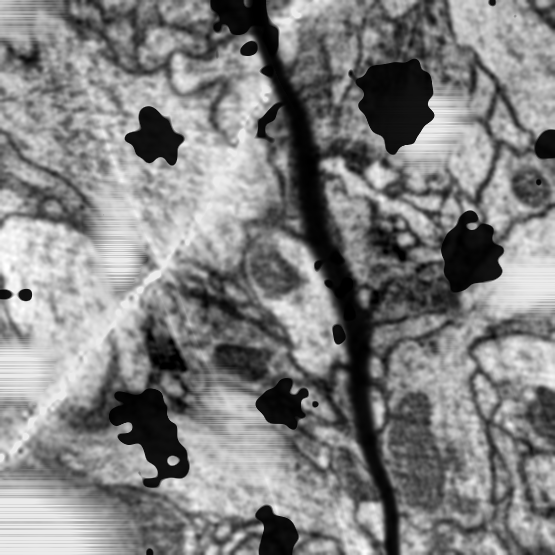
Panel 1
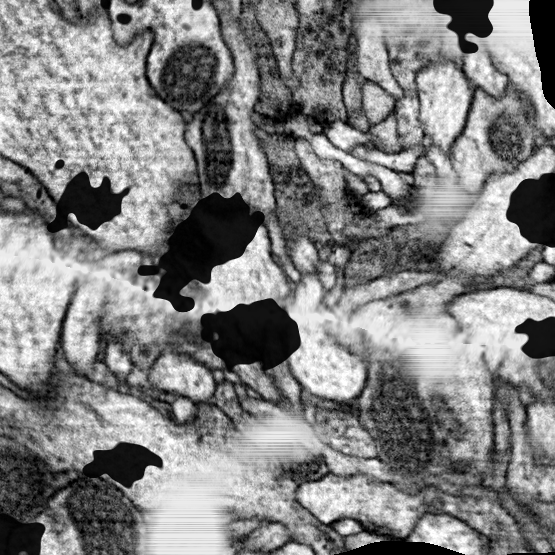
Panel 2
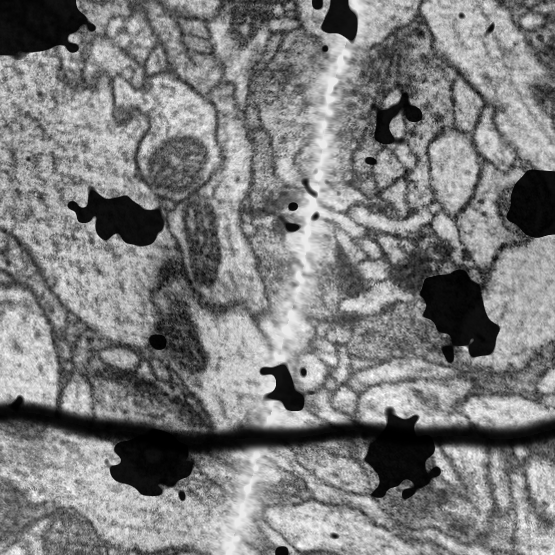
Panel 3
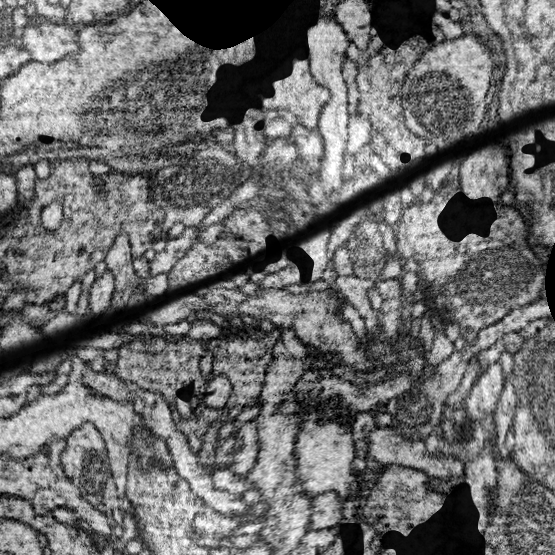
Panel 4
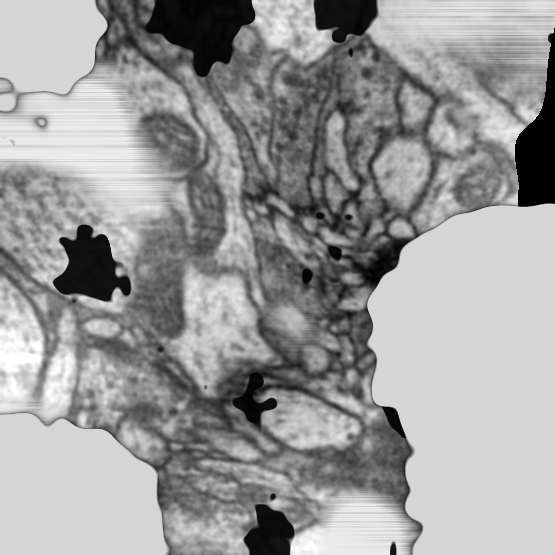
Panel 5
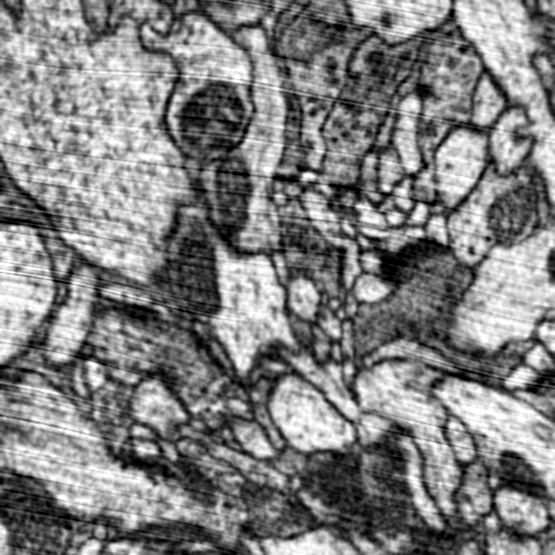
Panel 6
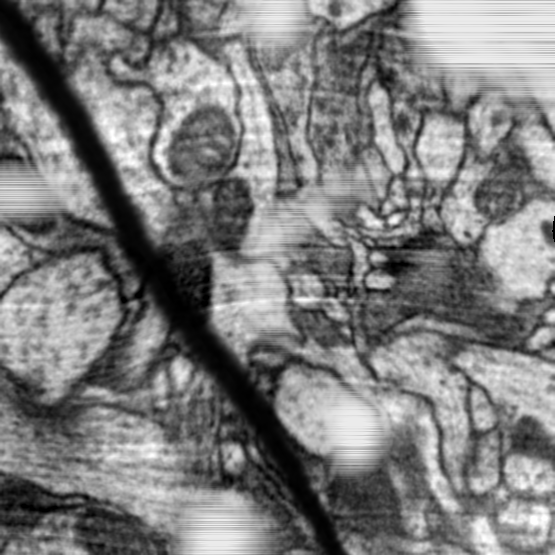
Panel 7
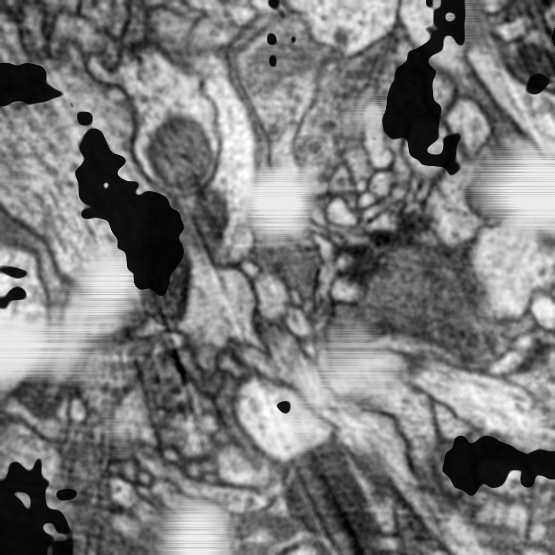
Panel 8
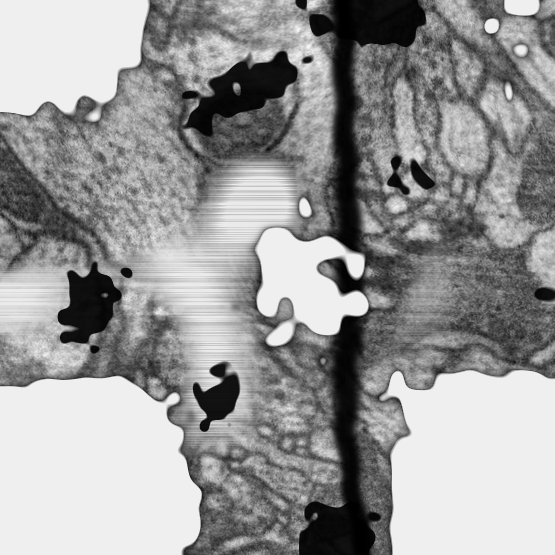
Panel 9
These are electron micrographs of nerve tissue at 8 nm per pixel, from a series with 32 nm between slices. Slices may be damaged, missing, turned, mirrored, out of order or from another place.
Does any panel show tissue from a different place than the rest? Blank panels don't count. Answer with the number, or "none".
4

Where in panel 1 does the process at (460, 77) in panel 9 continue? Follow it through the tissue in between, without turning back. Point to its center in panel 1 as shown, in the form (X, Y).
(485, 88)

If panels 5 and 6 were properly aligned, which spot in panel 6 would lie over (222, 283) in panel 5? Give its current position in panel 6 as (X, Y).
(250, 268)

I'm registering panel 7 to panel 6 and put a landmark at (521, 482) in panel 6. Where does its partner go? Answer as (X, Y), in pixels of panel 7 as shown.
(533, 447)

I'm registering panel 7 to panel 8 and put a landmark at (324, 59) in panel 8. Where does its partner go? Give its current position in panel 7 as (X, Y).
(320, 32)

